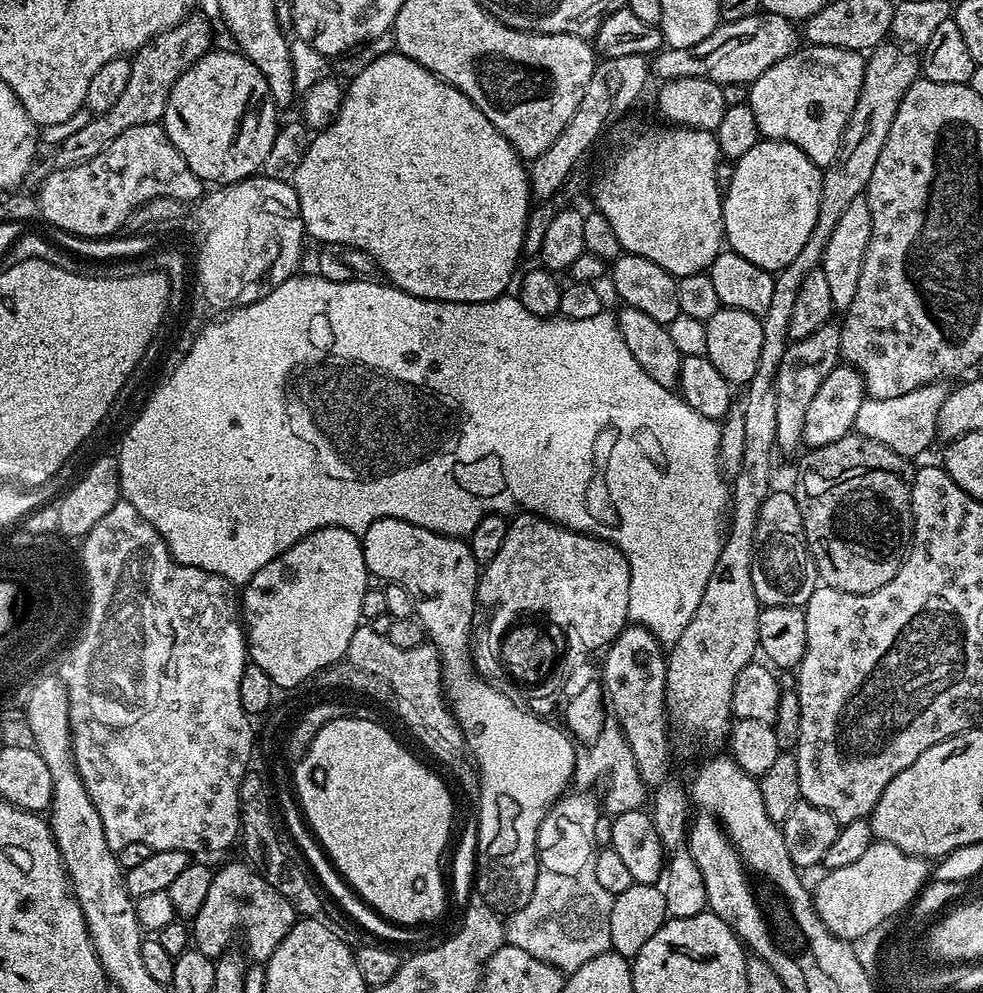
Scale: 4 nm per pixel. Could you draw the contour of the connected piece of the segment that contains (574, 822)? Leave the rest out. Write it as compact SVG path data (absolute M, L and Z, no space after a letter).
M576 790L571 794L565 794L556 801L551 812L544 815L544 820L540 823L538 830L538 838L536 839L536 850L538 853L538 874L535 876L534 894L530 894L530 902L526 902L526 906L522 910L511 913L506 920L506 940L507 943L518 946L518 950L526 950L526 954L530 954L534 958L538 958L542 962L552 964L555 968L560 969L565 974L571 974L578 971L586 962L590 962L590 958L598 958L598 954L609 951L611 949L610 940L610 912L613 902L613 896L606 890L602 890L602 886L598 883L598 877L594 875L594 862L596 861L596 853L598 845L594 838L594 825L598 823L598 818L602 815L602 804L599 799L596 800L592 796L587 796L587 791Z

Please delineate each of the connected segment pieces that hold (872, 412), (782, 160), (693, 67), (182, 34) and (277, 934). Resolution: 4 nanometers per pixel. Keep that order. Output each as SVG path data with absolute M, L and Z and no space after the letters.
M944 382L927 384L918 390L910 390L910 394L898 394L898 398L868 396L858 409L855 435L884 444L894 450L894 454L905 458L922 455L931 446L932 439L937 439L938 410L942 410L942 402L946 402L950 391L946 385Z
M761 139L740 160L735 161L734 178L727 191L723 193L724 238L727 247L738 253L746 262L754 262L762 270L770 273L781 272L806 246L810 230L818 218L818 202L822 198L822 170L798 146L785 140Z
M760 11L738 22L717 25L698 45L692 47L665 47L651 61L653 75L665 82L684 77L706 78L720 85L751 84L774 63L788 57L798 46L795 25L785 16Z
M196 15L185 16L181 24L167 28L165 32L159 32L155 38L135 52L131 57L130 82L126 82L126 90L122 90L118 102L114 102L114 106L108 112L88 118L92 120L86 121L81 128L74 129L61 142L54 162L56 168L69 168L102 154L102 150L106 150L106 146L110 146L114 138L126 134L126 130L134 126L160 124L163 121L166 102L170 98L174 82L178 82L180 75L213 47L211 26Z
M224 864L213 871L206 902L202 902L202 910L191 917L190 936L195 948L202 954L215 958L241 932L244 944L248 947L247 955L252 955L260 962L267 962L282 938L286 938L289 930L296 925L298 915L291 902L268 884L255 867L244 864Z

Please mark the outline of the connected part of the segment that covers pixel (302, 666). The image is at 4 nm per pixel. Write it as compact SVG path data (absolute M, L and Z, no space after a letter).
M319 528L306 534L290 550L266 562L242 588L242 623L246 629L251 663L270 674L273 685L296 688L332 664L343 661L352 648L354 634L362 624L362 598L370 587L364 561L364 545L357 533L345 528Z

